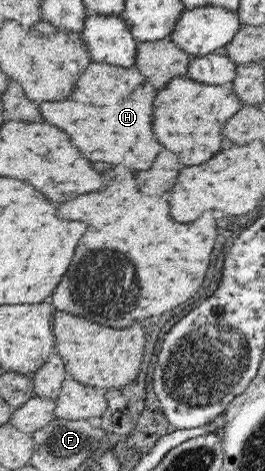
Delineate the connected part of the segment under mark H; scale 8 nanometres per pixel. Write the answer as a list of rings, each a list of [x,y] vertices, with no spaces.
[[[90,63],[78,80],[76,90],[64,102],[42,102],[40,112],[46,122],[56,124],[64,132],[70,134],[72,142],[80,148],[82,156],[92,162],[108,162],[108,164],[126,164],[132,170],[148,170],[156,156],[164,150],[152,132],[152,108],[154,108],[156,90],[150,81],[134,66],[119,67],[108,63]]]

